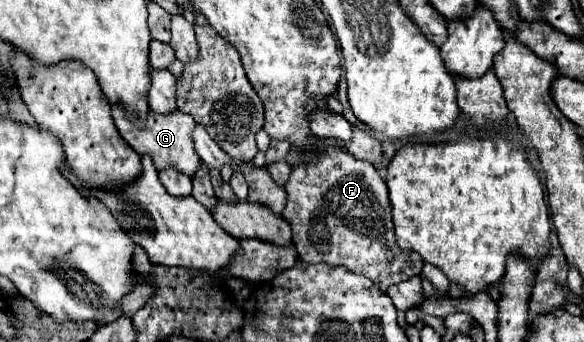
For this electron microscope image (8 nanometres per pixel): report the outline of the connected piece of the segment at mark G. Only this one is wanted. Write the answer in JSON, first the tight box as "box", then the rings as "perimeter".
{"box":[111,103,201,177],"perimeter":[[[113,103],[113,105],[111,105],[111,111],[113,111],[113,119],[115,119],[115,125],[117,125],[121,137],[123,137],[139,155],[149,153],[149,155],[153,157],[153,163],[155,163],[157,169],[165,169],[167,165],[175,165],[181,173],[185,173],[185,175],[189,175],[189,177],[197,171],[201,159],[199,159],[199,155],[197,155],[195,149],[193,149],[191,131],[193,131],[193,123],[195,123],[195,121],[193,121],[191,115],[185,115],[185,113],[181,113],[179,109],[175,109],[173,113],[167,113],[167,115],[149,111],[143,129],[139,129],[121,105]]]}

